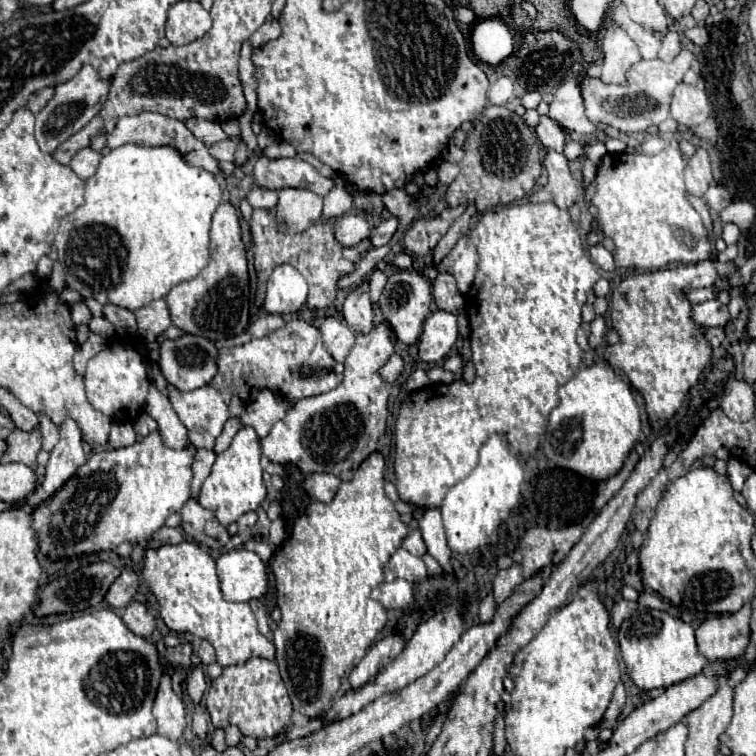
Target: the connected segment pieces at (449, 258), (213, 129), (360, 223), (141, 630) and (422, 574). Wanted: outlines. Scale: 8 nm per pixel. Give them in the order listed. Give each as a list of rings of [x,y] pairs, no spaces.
[[[462,235],[458,239],[458,243],[454,245],[454,249],[450,251],[450,255],[446,255],[442,259],[442,263],[438,265],[438,271],[452,273],[456,277],[460,293],[468,293],[468,289],[474,281],[474,275],[476,275],[476,265],[478,265],[476,247],[470,241],[470,237]]]
[[[190,117],[190,119],[184,119],[184,125],[192,131],[192,135],[196,139],[200,139],[206,147],[218,143],[218,141],[224,141],[226,139],[226,133],[222,131],[222,127],[214,121],[208,121],[208,119],[200,119],[200,117]]]
[[[346,213],[340,219],[336,219],[334,235],[342,247],[354,247],[366,237],[370,237],[370,223],[360,213]]]
[[[132,601],[124,615],[122,615],[122,621],[128,625],[128,629],[140,637],[150,637],[154,627],[156,627],[156,617],[146,609],[144,603],[138,603],[138,601]]]
[[[400,547],[390,557],[390,561],[388,561],[386,569],[384,569],[384,577],[386,577],[386,581],[402,577],[402,579],[406,579],[410,583],[418,583],[418,581],[428,577],[428,571],[426,571],[426,565],[424,565],[424,561],[420,557],[414,557],[412,553],[408,553],[406,549]]]

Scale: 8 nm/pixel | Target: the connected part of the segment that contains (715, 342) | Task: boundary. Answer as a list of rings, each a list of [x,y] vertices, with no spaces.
[[[720,327],[718,329],[706,329],[704,337],[712,345],[712,349],[718,349],[720,343],[722,343],[722,339],[724,339],[724,329],[720,329]]]

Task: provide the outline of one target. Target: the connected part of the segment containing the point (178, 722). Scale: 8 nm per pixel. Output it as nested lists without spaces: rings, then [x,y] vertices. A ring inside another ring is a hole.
[[[166,673],[160,679],[152,713],[154,713],[156,721],[158,721],[158,733],[160,735],[170,737],[172,741],[178,741],[182,737],[182,731],[186,727],[184,703],[172,691],[170,675],[166,675]]]

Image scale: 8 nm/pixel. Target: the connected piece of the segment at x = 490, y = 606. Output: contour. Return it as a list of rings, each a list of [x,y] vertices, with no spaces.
[[[490,593],[490,595],[486,595],[486,597],[482,599],[482,603],[480,603],[480,621],[482,621],[482,623],[492,621],[494,611],[496,611],[496,605],[494,605],[494,597],[492,597],[492,593]]]

